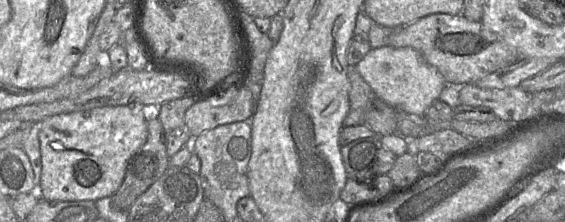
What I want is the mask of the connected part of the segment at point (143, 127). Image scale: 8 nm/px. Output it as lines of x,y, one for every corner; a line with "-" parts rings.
141,103
103,106
91,110
57,114
38,122
41,175
37,193
48,201
96,201
111,197
120,187
129,158
147,139
147,121

